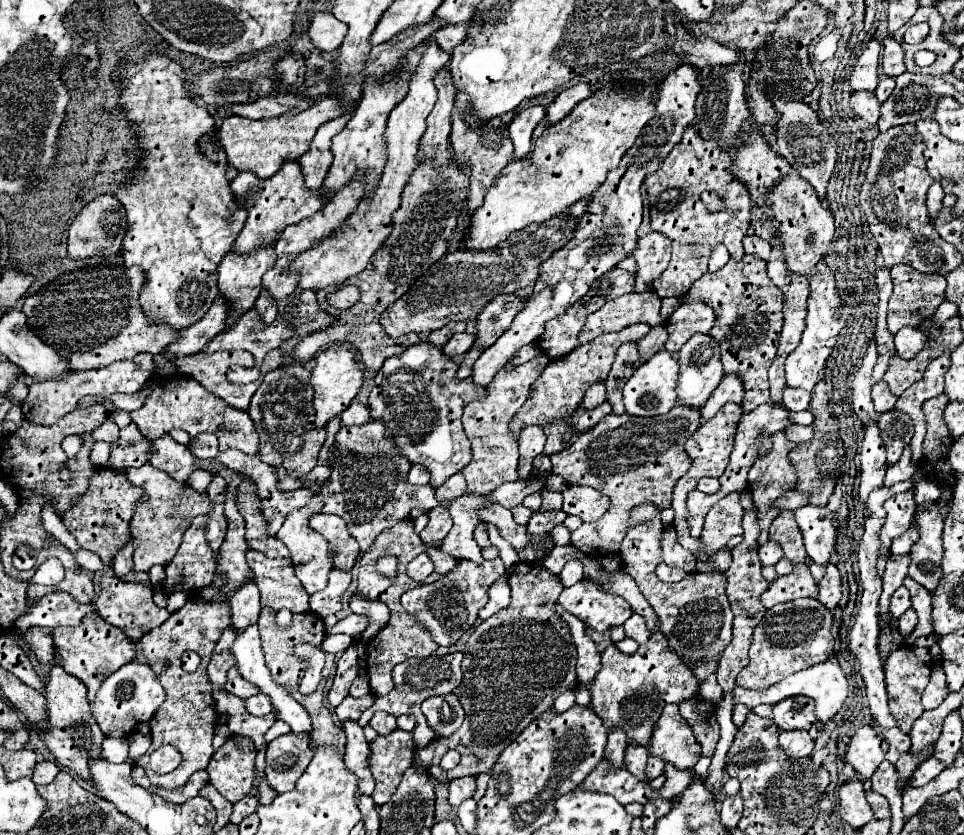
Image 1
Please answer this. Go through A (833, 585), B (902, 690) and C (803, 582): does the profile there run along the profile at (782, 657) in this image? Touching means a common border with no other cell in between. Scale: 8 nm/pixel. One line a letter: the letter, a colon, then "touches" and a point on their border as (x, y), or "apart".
A: touches (823, 605)
B: apart
C: touches (790, 600)

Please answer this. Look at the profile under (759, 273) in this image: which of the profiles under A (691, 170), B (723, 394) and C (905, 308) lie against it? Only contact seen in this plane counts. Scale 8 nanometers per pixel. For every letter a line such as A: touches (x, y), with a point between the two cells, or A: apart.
A: touches (693, 282)
B: touches (740, 383)
C: apart

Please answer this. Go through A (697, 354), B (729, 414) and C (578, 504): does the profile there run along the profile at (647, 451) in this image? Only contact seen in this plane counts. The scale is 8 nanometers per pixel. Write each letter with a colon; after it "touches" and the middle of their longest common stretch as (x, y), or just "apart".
A: touches (688, 405)
B: touches (689, 465)
C: touches (599, 492)

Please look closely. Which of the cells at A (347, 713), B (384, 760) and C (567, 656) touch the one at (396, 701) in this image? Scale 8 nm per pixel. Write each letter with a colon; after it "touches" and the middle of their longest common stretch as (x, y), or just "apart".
A: touches (366, 708)
B: touches (413, 739)
C: touches (461, 670)

